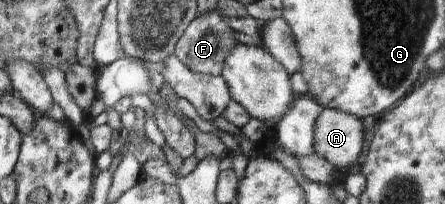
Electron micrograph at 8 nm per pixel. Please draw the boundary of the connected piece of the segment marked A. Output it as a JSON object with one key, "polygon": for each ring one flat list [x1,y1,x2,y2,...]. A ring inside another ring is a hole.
{"polygon":[[323,108,315,121,314,149,334,167,342,168,363,157,364,126,355,115]]}

